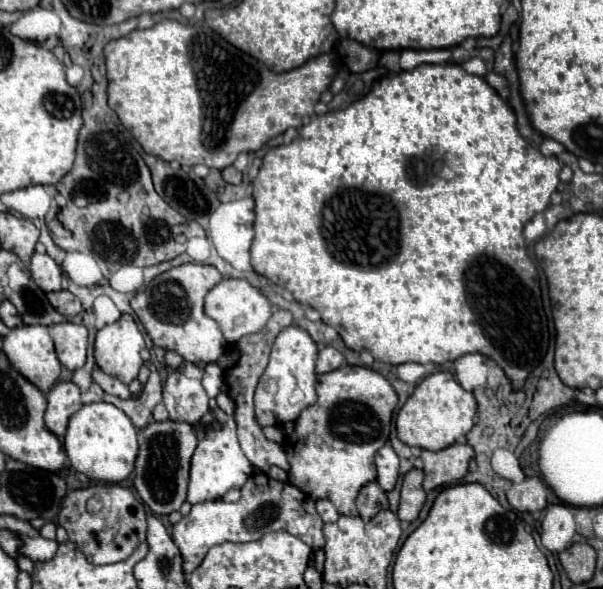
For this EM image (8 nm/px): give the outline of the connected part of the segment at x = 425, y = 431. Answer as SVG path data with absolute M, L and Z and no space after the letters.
M450 372L430 374L416 386L414 394L400 408L396 416L398 438L408 446L442 450L470 432L470 428L474 426L476 408L478 406L472 392L466 392Z

